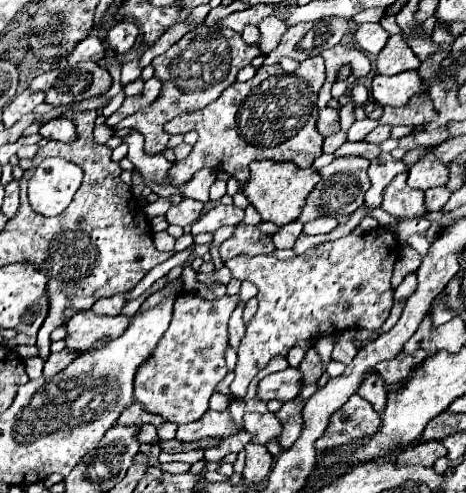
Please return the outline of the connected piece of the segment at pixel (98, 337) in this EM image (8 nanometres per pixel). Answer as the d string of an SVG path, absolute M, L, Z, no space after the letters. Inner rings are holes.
M80 311L76 313L68 323L68 337L66 345L78 351L88 351L92 349L98 341L112 341L124 333L128 327L130 319L126 315L118 317L106 317L106 315L96 315L92 311Z

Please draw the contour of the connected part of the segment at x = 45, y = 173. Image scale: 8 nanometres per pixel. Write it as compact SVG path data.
M61 157L44 159L36 167L36 171L34 171L34 175L32 175L30 183L28 183L28 201L36 213L47 217L57 216L71 203L82 179L83 171L76 164Z

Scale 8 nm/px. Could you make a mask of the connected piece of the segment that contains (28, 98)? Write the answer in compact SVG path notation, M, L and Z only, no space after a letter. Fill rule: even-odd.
M26 89L22 95L16 95L2 111L2 123L6 127L12 127L20 117L24 117L26 113L32 113L32 109L36 105L40 105L44 101L44 93L32 93L30 89Z

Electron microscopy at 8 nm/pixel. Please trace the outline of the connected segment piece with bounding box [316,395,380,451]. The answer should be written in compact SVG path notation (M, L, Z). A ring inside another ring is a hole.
M352 395L344 405L344 409L332 415L326 433L316 441L316 449L326 451L332 447L344 447L356 443L362 437L374 435L378 427L380 427L380 415L372 409L372 405L360 395Z

